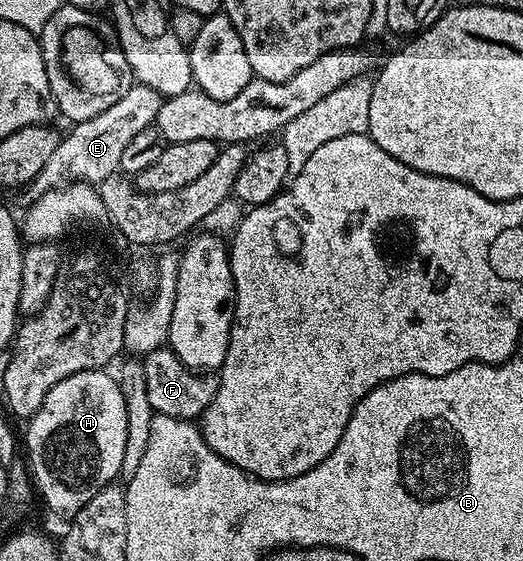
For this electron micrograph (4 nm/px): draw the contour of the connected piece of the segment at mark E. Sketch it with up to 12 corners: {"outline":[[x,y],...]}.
{"outline":[[144,83],[74,124],[25,194],[116,174],[165,101]]}

